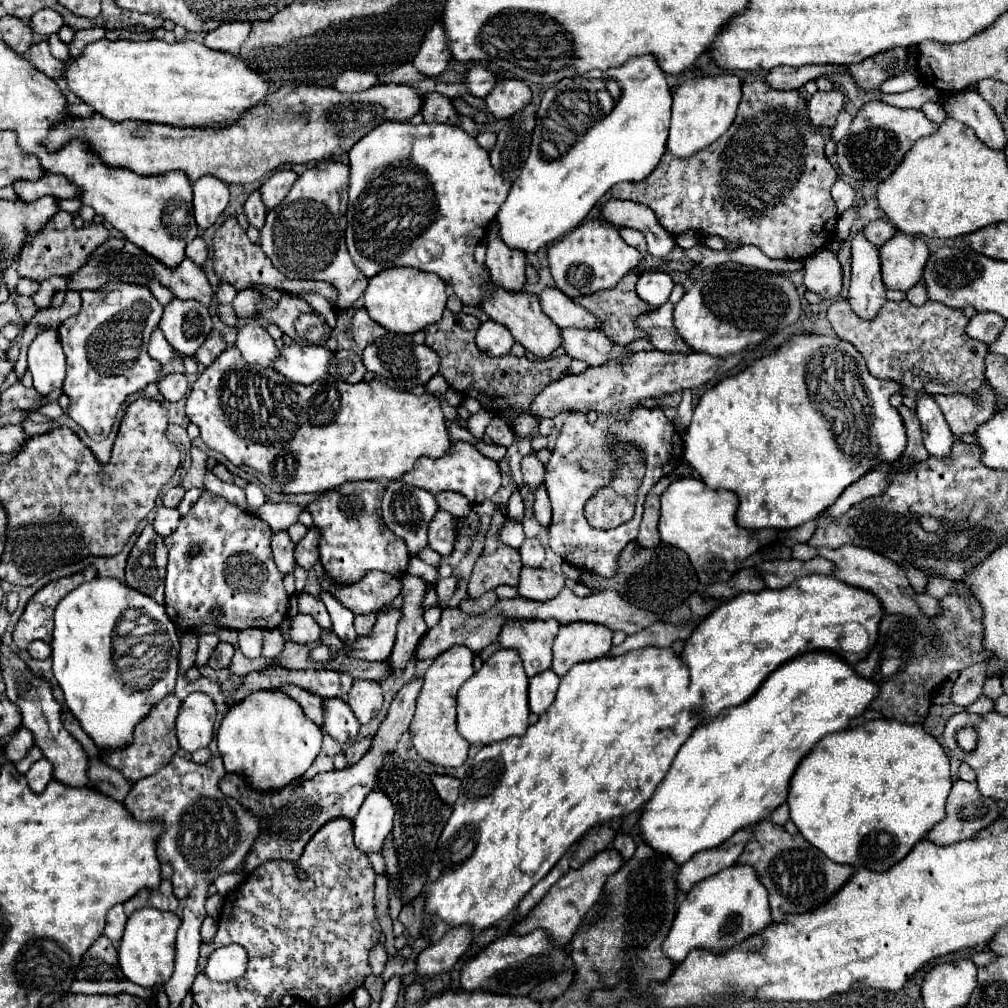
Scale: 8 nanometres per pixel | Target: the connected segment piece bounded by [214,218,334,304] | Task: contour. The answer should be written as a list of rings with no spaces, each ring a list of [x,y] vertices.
[[[228,218],[218,230],[216,230],[216,236],[214,236],[214,272],[218,278],[222,280],[228,280],[230,284],[234,284],[236,290],[240,288],[250,288],[254,284],[260,284],[260,286],[270,286],[270,288],[278,288],[282,292],[288,292],[292,296],[298,296],[302,292],[318,292],[322,294],[328,302],[334,304],[334,288],[330,288],[328,284],[322,284],[322,282],[314,282],[314,280],[290,280],[286,278],[282,272],[278,272],[270,258],[262,252],[260,246],[252,244],[246,236],[246,232],[240,228],[240,224],[236,222],[236,218]]]

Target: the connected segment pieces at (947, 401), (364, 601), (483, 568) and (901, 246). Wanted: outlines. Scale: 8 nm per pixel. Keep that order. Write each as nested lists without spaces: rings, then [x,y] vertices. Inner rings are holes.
[[[982,382],[982,386],[972,394],[936,396],[936,402],[942,408],[950,430],[958,436],[976,432],[978,426],[986,424],[998,410],[998,396],[988,382]]]
[[[368,572],[358,584],[338,586],[328,576],[320,578],[320,586],[330,590],[348,610],[358,614],[372,614],[392,604],[392,600],[402,592],[402,578],[394,578],[386,572]]]
[[[496,510],[492,518],[492,526],[486,534],[484,552],[478,558],[474,572],[470,576],[468,594],[472,598],[480,598],[484,592],[494,590],[498,584],[508,584],[508,586],[518,584],[522,562],[520,562],[518,550],[498,542],[496,534],[502,528],[502,524],[504,524],[504,514],[502,510]]]
[[[894,234],[880,248],[882,282],[890,290],[910,290],[922,280],[922,268],[930,256],[930,248],[918,236]]]

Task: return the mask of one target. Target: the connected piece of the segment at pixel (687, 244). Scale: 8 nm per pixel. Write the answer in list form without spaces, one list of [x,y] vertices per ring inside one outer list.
[[[687,230],[676,237],[676,244],[683,249],[690,249],[698,242],[698,235],[692,230]]]

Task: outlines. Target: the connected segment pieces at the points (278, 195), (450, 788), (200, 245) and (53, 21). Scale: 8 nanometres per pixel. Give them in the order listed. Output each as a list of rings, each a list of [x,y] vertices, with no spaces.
[[[280,170],[280,172],[274,172],[262,186],[260,186],[260,196],[262,196],[262,202],[266,206],[266,210],[272,210],[274,206],[278,206],[286,194],[290,192],[294,180],[298,176],[292,172],[292,170]]]
[[[432,774],[432,784],[436,788],[436,792],[442,796],[442,800],[454,804],[458,794],[460,794],[460,780],[454,776],[446,776],[446,774]]]
[[[196,238],[192,240],[188,246],[186,246],[186,256],[200,268],[204,268],[206,260],[208,260],[208,246],[202,238]]]
[[[44,8],[32,16],[30,28],[32,28],[32,32],[42,34],[42,36],[56,34],[62,28],[62,16],[58,16],[58,12],[54,12],[50,8]]]

